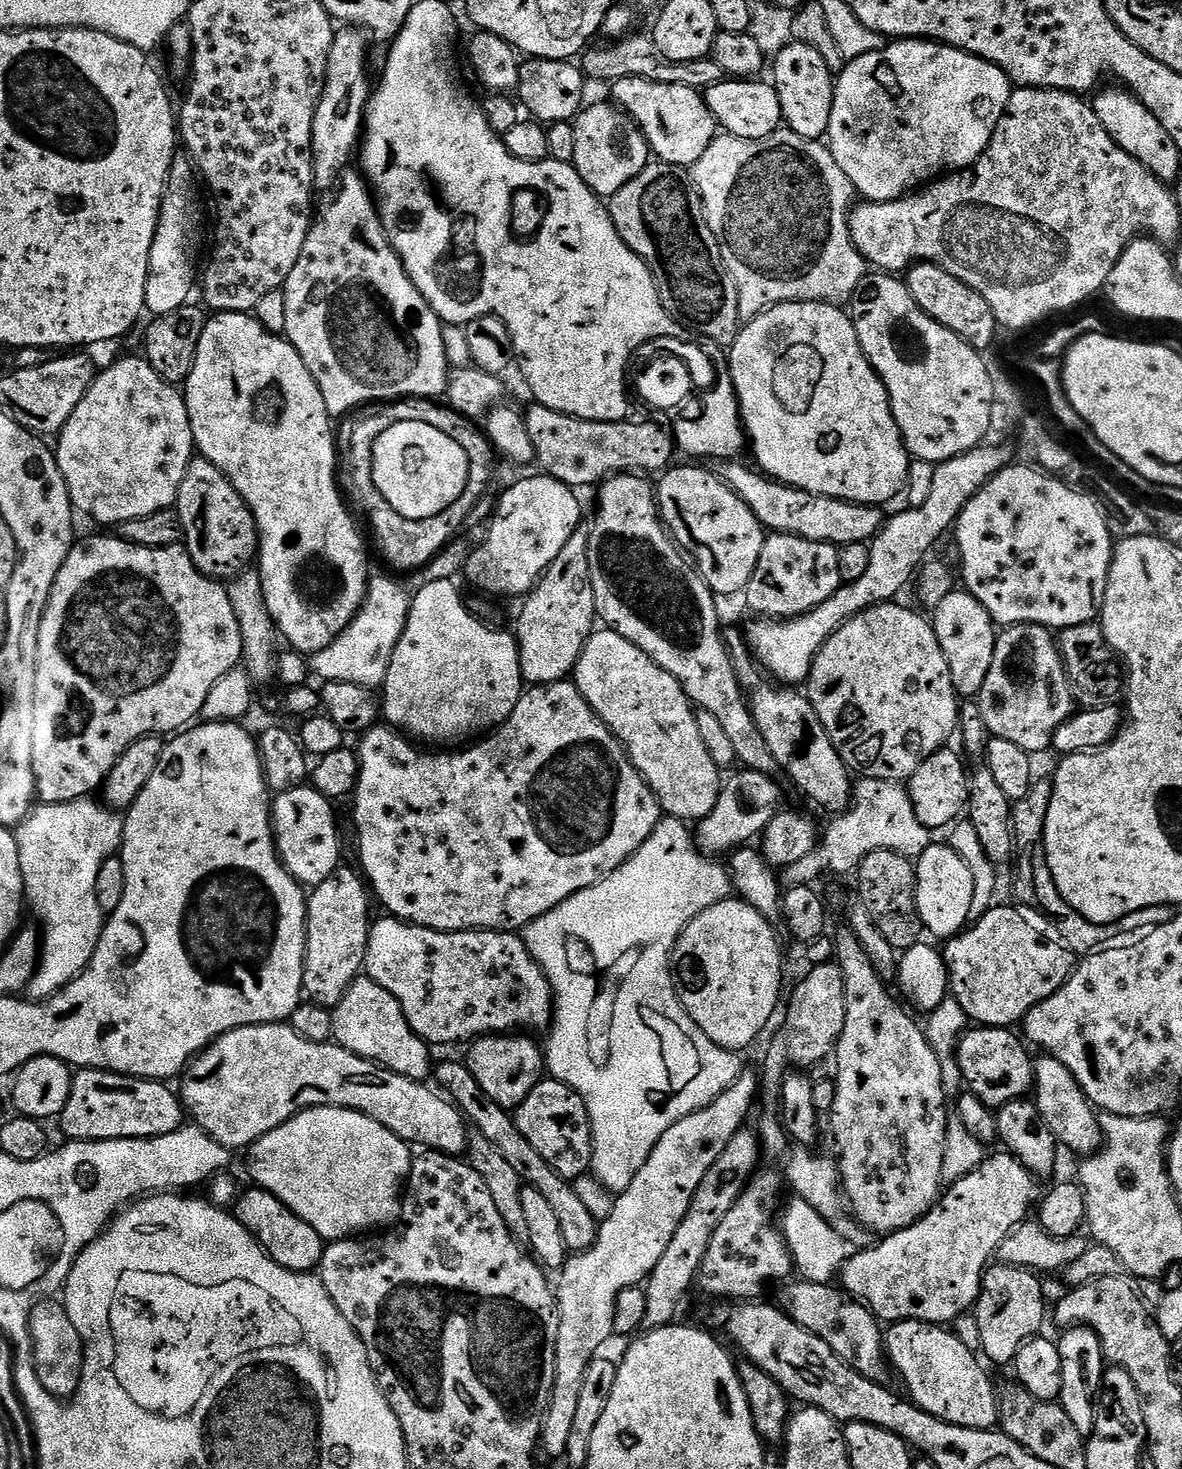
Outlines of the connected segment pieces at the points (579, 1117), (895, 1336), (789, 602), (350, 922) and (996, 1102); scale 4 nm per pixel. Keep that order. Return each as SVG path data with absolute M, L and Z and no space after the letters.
M545 1078L536 1084L534 1090L515 1109L514 1119L518 1130L550 1162L559 1176L569 1182L576 1182L579 1176L588 1176L592 1166L592 1120L584 1105L584 1099L561 1080Z
M902 1320L899 1324L891 1325L886 1332L886 1355L891 1367L895 1375L896 1372L900 1375L907 1399L926 1410L926 1414L934 1414L934 1418L942 1418L954 1426L995 1429L1001 1423L997 1385L992 1385L987 1370L980 1365L981 1357L976 1357L954 1333L948 1331L952 1330L944 1326L924 1324L920 1320Z
M772 534L764 541L762 558L758 560L758 566L750 578L746 597L748 596L748 604L756 611L757 617L790 620L794 616L802 616L822 606L822 602L829 600L839 590L841 583L840 548L837 545L810 542L797 536Z
M347 866L341 867L329 880L315 885L308 896L308 955L304 957L304 982L307 991L312 991L317 996L313 997L324 1006L339 1004L366 964L370 892L361 873L356 872L351 872Z
M976 1026L960 1038L958 1059L963 1083L967 1091L993 1110L1005 1108L1011 1100L1025 1099L1034 1088L1033 1057L1028 1057L1025 1041L1014 1033L1006 1028Z

